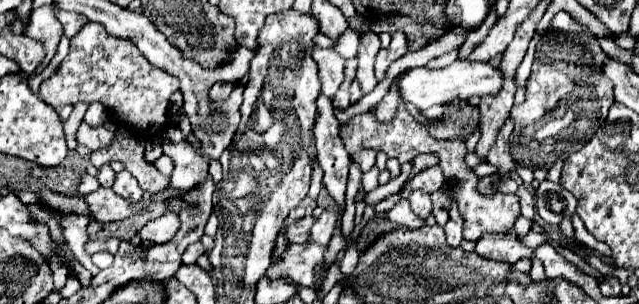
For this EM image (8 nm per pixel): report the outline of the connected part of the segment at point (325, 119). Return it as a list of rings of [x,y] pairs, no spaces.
[[[323,94],[317,98],[317,162],[323,170],[323,184],[339,206],[345,206],[345,184],[349,172],[349,154],[339,136],[339,120],[335,118],[331,100]]]

